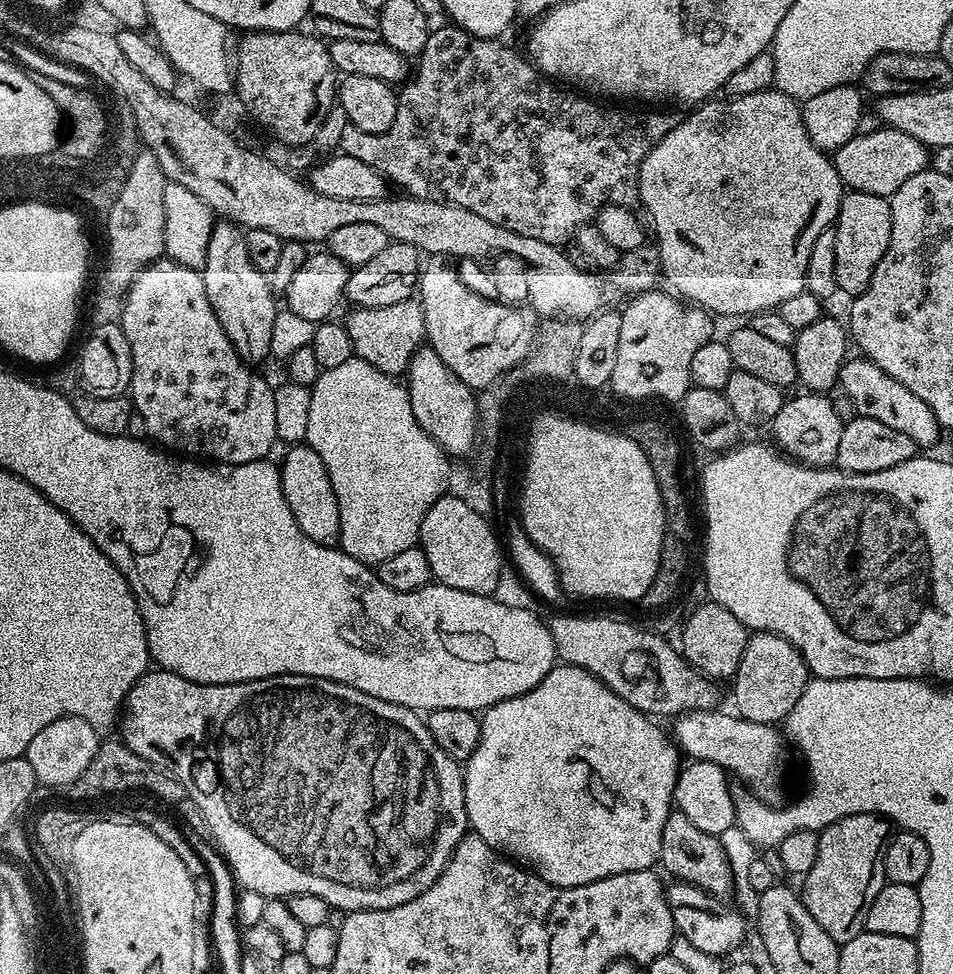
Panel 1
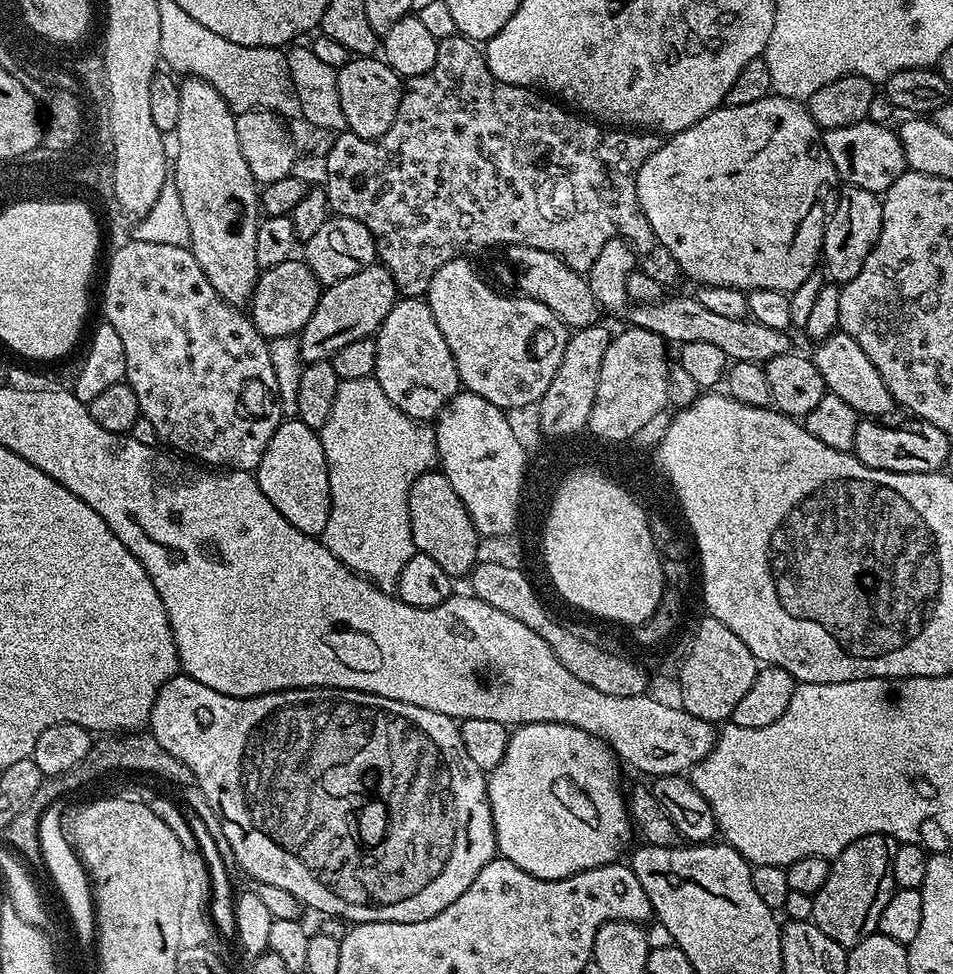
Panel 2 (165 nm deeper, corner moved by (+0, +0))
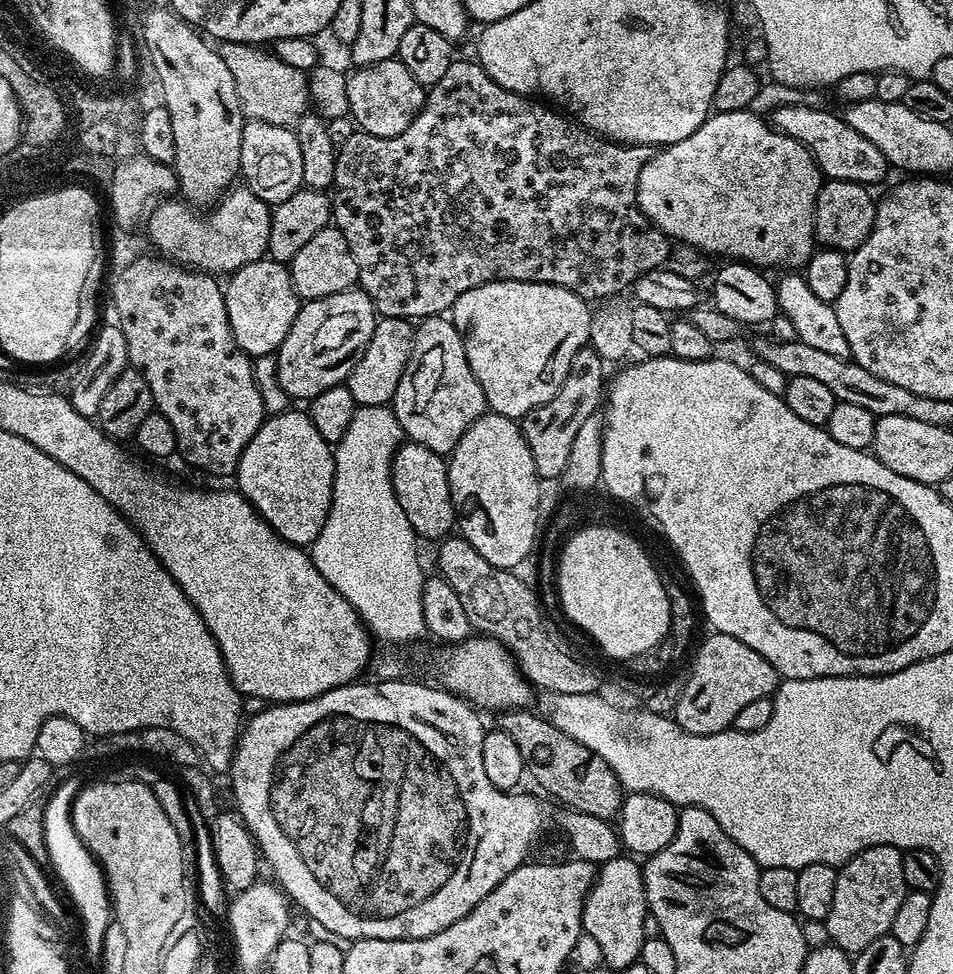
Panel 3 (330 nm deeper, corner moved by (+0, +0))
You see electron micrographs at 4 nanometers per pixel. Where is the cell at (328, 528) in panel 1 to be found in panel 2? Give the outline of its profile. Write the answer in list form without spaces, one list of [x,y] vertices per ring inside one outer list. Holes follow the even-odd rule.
[[[298,418],[281,419],[254,475],[262,494],[274,502],[278,514],[282,514],[290,526],[302,530],[307,536],[323,537],[330,518],[330,478],[317,429],[306,426],[306,422]]]

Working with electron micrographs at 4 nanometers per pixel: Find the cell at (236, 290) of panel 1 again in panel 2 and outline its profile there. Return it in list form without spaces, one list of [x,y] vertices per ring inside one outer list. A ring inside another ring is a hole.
[[[195,78],[181,79],[179,85],[182,103],[180,113],[178,113],[178,126],[174,133],[174,139],[176,139],[176,152],[174,148],[174,183],[178,186],[178,198],[182,198],[182,210],[186,213],[186,222],[190,222],[190,238],[188,239],[188,244],[194,254],[194,258],[198,258],[198,266],[202,266],[202,274],[206,274],[210,286],[214,286],[214,290],[217,294],[220,295],[227,304],[244,306],[251,301],[252,291],[256,289],[256,277],[259,276],[262,271],[258,266],[258,258],[254,254],[254,245],[258,242],[258,221],[262,216],[258,183],[255,177],[252,176],[250,167],[248,167],[246,158],[243,157],[242,149],[238,144],[238,133],[235,129],[236,116],[232,109],[228,107],[228,104],[222,96],[218,94],[218,90],[214,90],[214,86],[210,86],[204,80]]]

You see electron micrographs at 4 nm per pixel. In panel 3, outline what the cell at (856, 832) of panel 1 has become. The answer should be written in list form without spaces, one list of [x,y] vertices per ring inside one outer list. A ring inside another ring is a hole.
[[[890,842],[861,848],[857,856],[849,856],[839,865],[834,882],[834,902],[830,902],[830,914],[824,919],[831,943],[842,951],[855,954],[870,942],[889,935],[894,914],[902,906],[908,883],[902,878],[904,852]]]

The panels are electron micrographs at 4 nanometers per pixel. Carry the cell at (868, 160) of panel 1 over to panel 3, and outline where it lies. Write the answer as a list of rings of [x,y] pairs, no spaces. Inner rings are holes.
[[[784,104],[776,108],[770,115],[772,127],[802,142],[806,150],[816,160],[821,173],[829,180],[845,180],[858,182],[865,186],[873,186],[890,172],[887,158],[870,142],[870,138],[862,138],[858,130],[851,128],[843,115],[827,112],[824,108],[811,108],[808,104]]]

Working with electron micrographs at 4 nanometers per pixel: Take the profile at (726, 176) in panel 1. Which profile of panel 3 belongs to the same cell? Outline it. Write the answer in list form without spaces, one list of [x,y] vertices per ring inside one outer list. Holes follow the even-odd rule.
[[[713,111],[690,138],[661,147],[638,174],[636,200],[648,219],[673,241],[764,270],[800,270],[816,244],[814,210],[822,173],[802,142],[779,132],[765,117],[763,120],[754,113]]]

